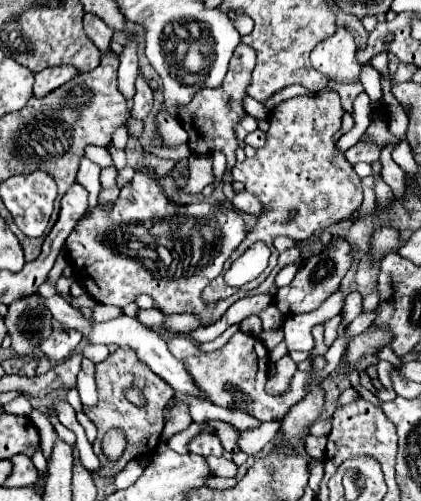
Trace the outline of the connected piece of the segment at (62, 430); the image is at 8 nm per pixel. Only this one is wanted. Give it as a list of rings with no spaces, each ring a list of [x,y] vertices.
[[[51,417],[51,423],[53,423],[53,427],[55,427],[57,435],[59,435],[65,443],[69,443],[69,445],[73,447],[73,445],[75,445],[75,433],[73,433],[73,431],[69,431],[67,427],[63,427],[63,425],[61,425],[61,421],[59,421],[57,417]]]

